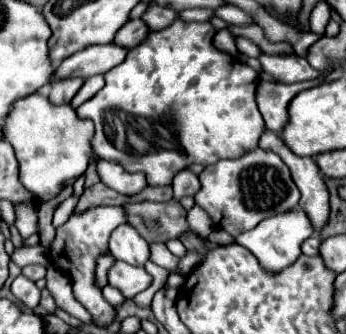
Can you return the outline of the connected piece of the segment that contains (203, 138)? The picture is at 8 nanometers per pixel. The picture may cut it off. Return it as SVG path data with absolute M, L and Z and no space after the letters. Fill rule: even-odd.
M175 20L171 28L149 32L143 44L127 52L123 64L117 64L115 68L105 72L105 86L91 100L77 108L79 118L89 118L95 124L95 134L91 138L93 154L101 160L117 162L129 172L145 172L149 186L169 186L173 176L189 164L209 166L223 158L237 158L245 150L255 148L265 126L255 104L255 88L259 84L259 76L253 68L241 64L239 58L217 50L213 46L213 36L215 28L209 22L199 24ZM109 110L121 110L127 116L143 116L151 122L163 124L167 130L173 132L173 148L151 148L145 154L127 154L115 148L105 134L105 114Z

